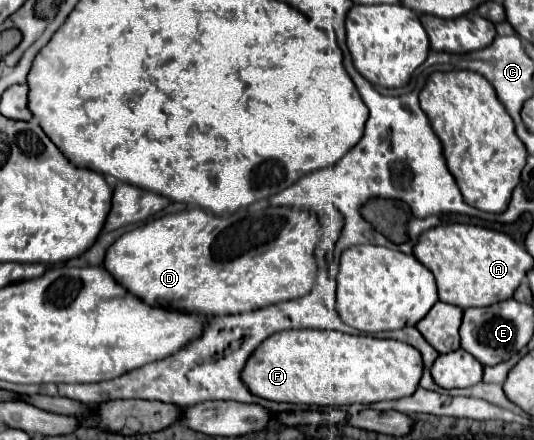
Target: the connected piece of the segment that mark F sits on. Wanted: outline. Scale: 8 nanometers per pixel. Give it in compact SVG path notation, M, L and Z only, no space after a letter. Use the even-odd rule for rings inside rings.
M287 330L269 336L247 360L243 368L243 382L261 398L293 404L317 406L345 406L345 404L375 404L381 400L399 400L411 396L423 374L421 352L399 340L381 340L373 336L351 336L333 330Z

